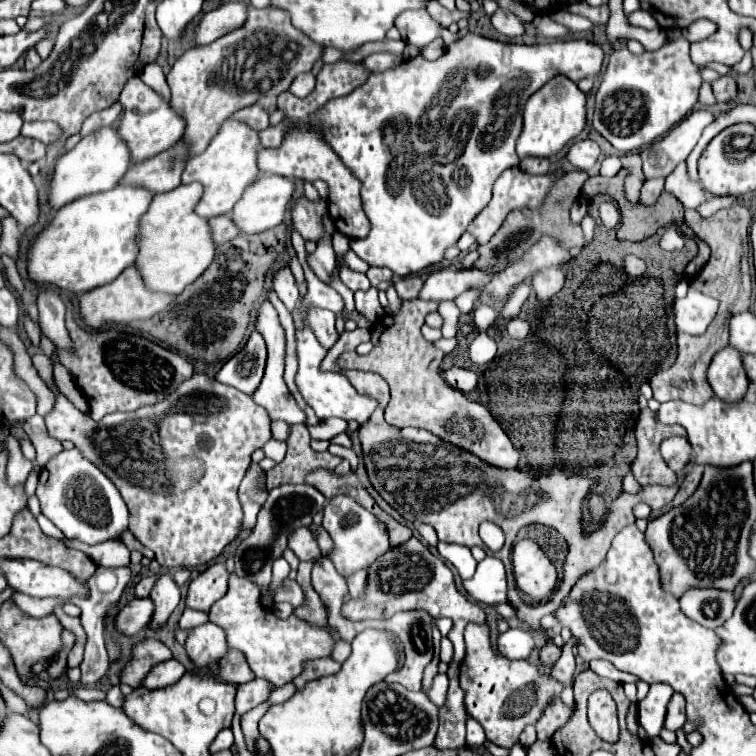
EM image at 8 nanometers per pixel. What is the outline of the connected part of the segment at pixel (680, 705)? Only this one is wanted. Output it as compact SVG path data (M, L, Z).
M674 693L670 703L668 703L668 713L666 713L666 723L664 723L666 729L676 731L676 729L680 729L686 723L686 707L684 705L686 705L684 695L682 693Z

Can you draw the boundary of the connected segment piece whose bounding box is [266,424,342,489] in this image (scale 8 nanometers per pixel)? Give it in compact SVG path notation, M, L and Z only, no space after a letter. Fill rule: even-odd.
M297 424L292 427L292 433L286 441L288 453L282 463L274 465L270 471L266 471L266 485L268 489L274 489L284 483L304 483L306 475L324 467L332 471L342 459L330 455L328 451L316 453L310 447L309 431L306 425Z

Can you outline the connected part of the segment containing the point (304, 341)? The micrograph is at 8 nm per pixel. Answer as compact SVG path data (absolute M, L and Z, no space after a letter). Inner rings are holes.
M308 325L304 331L298 331L296 339L298 339L298 363L300 363L296 383L298 383L298 389L304 395L306 403L316 411L316 415L320 419L342 417L346 421L354 419L358 423L364 423L372 415L372 411L376 409L377 402L372 398L356 395L356 389L348 383L348 379L342 373L322 373L320 371L320 363L326 355L326 349L320 347L318 339L312 335Z

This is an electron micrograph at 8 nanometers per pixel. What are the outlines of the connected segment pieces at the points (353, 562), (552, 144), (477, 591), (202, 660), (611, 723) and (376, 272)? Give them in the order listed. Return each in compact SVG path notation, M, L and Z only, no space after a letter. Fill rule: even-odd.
M338 495L334 497L326 507L324 507L324 519L322 519L324 529L330 533L334 541L334 549L330 551L328 559L334 563L336 571L346 579L358 569L370 567L378 557L388 551L388 533L382 521L378 521L368 509L358 505L352 497L348 495Z
M564 75L550 79L540 91L536 91L524 109L524 129L518 139L518 157L552 157L572 141L586 125L586 97L584 93Z
M484 557L474 577L464 581L464 589L474 601L494 605L500 601L500 579L504 579L504 565L496 557Z
M214 623L194 627L186 639L186 653L198 669L208 669L210 665L218 663L226 651L226 633Z
M598 689L588 699L588 721L592 729L604 741L618 739L618 717L616 717L616 703L606 689Z
M371 266L366 273L371 285L378 285L383 281L390 281L394 277L394 273L388 267L373 267Z

